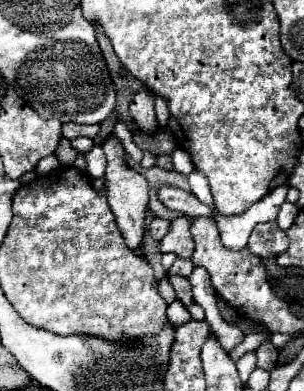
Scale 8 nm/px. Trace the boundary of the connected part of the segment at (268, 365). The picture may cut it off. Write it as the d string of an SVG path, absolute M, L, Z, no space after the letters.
M267 341L267 343L263 343L263 345L255 351L255 355L257 355L257 359L259 359L259 361L257 361L257 367L271 371L271 369L277 365L277 355L279 355L279 351L273 347L271 341Z

